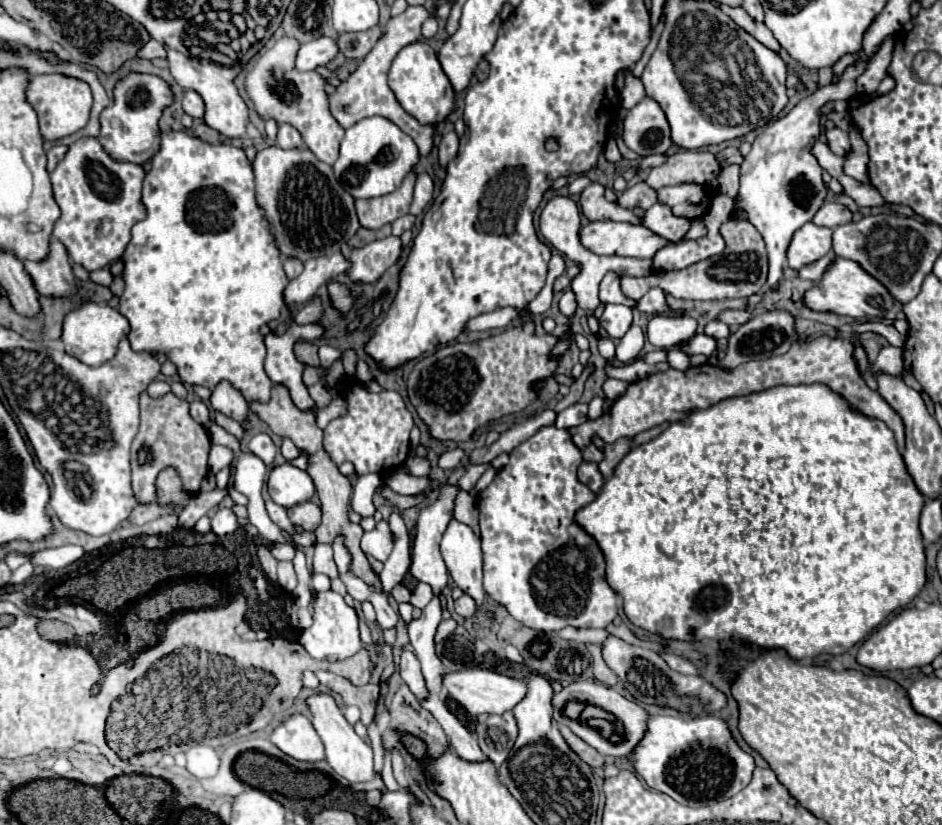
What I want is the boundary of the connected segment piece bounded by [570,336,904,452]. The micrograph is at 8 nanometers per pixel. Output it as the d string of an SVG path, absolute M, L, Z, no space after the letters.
M820 336L810 342L794 342L794 346L790 346L790 350L782 356L750 360L750 362L740 364L734 370L724 370L724 368L716 368L710 364L688 368L686 372L670 368L668 372L658 372L644 380L632 382L628 386L628 390L612 404L612 408L606 416L600 416L598 420L586 420L584 424L570 428L570 434L572 434L574 444L580 450L584 450L590 444L590 438L594 434L598 434L606 444L612 444L618 438L636 436L636 434L640 434L648 428L654 428L662 422L678 422L678 420L686 418L686 414L690 414L692 410L710 408L726 398L762 392L762 390L782 386L782 384L816 384L818 382L818 384L826 384L836 394L844 396L852 404L852 408L862 412L864 416L886 422L888 428L894 432L896 444L902 452L904 450L902 418L888 406L888 402L876 390L870 390L864 384L864 380L856 368L856 362L852 358L852 352L854 352L854 346L850 340Z

